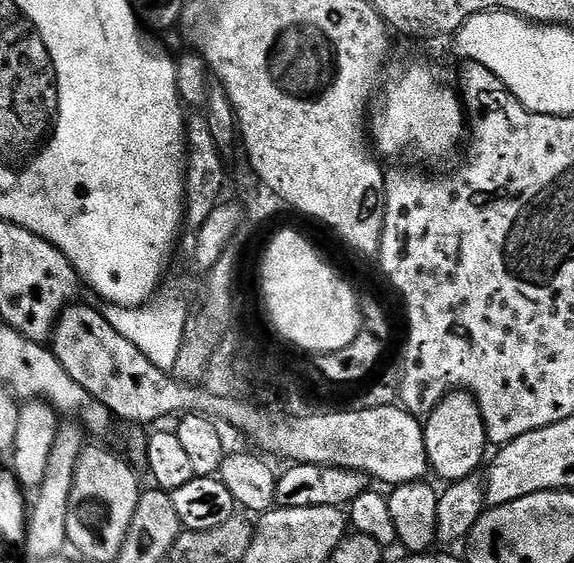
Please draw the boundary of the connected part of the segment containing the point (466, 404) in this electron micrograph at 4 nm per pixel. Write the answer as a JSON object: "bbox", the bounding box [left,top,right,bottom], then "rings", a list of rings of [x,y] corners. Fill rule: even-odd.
{"bbox":[424,391,487,483],"rings":[[[449,391],[440,398],[441,401],[429,413],[429,418],[424,418],[425,442],[427,443],[427,455],[429,456],[429,468],[434,474],[445,480],[445,483],[461,481],[465,477],[472,476],[485,457],[485,445],[487,438],[485,435],[485,420],[481,414],[481,409],[477,405],[473,394],[468,391]]]}

